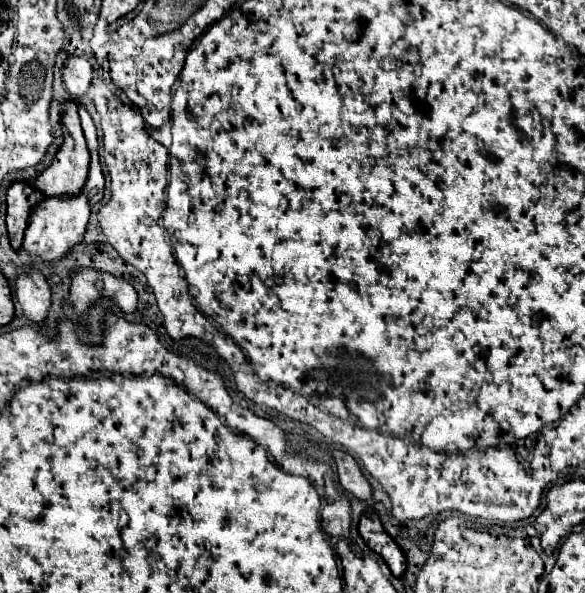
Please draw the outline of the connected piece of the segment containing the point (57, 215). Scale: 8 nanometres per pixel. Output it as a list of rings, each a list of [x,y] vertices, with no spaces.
[[[80,104],[78,106],[80,112],[80,120],[82,120],[82,130],[88,142],[88,150],[90,150],[90,174],[88,180],[84,184],[84,188],[80,190],[80,194],[74,196],[52,196],[52,198],[44,198],[40,200],[32,212],[30,212],[30,220],[28,220],[28,228],[26,228],[26,236],[24,236],[24,248],[26,252],[40,256],[44,260],[56,260],[62,258],[74,244],[84,240],[84,232],[86,232],[86,224],[88,224],[88,216],[90,210],[96,202],[102,200],[102,192],[104,192],[104,174],[100,168],[100,160],[98,160],[98,134],[96,134],[96,126],[88,114],[88,110]]]

